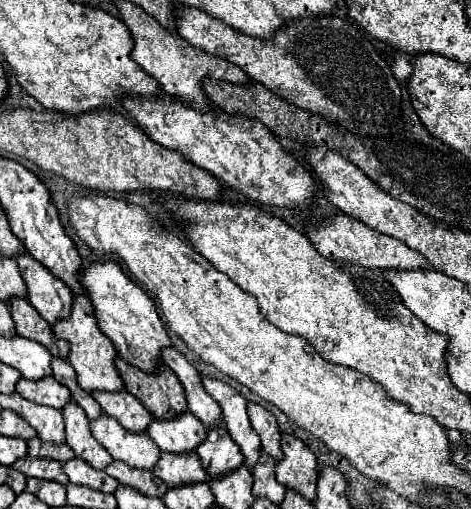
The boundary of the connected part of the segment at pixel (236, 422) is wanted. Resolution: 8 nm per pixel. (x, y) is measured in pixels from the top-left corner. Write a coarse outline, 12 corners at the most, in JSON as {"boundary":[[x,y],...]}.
{"boundary":[[217,378],[201,384],[219,402],[225,426],[255,466],[257,432],[247,418],[247,400]]}

